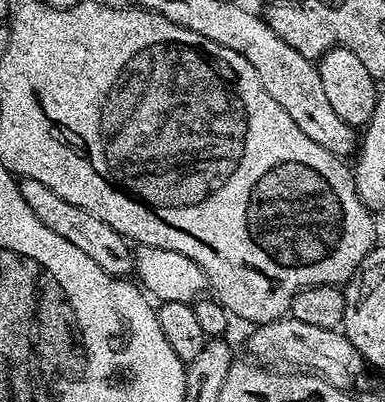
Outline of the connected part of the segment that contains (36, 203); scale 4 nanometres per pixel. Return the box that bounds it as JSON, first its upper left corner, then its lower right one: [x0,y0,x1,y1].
[19,179,135,278]

